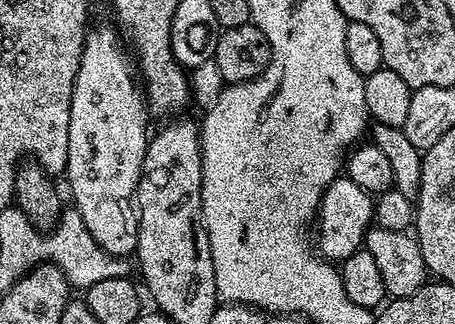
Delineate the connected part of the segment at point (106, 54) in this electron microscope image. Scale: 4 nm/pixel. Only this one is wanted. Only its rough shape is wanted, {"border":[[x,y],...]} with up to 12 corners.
{"border":[[117,31],[84,36],[71,205],[98,248],[136,249],[150,129]]}

